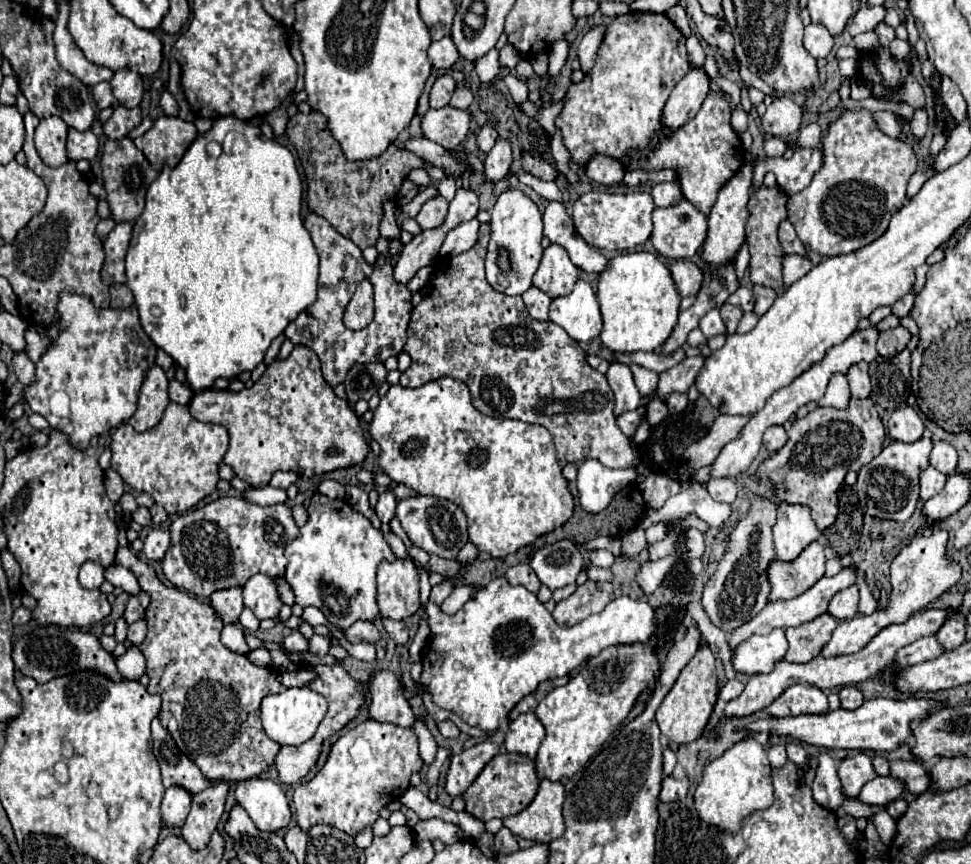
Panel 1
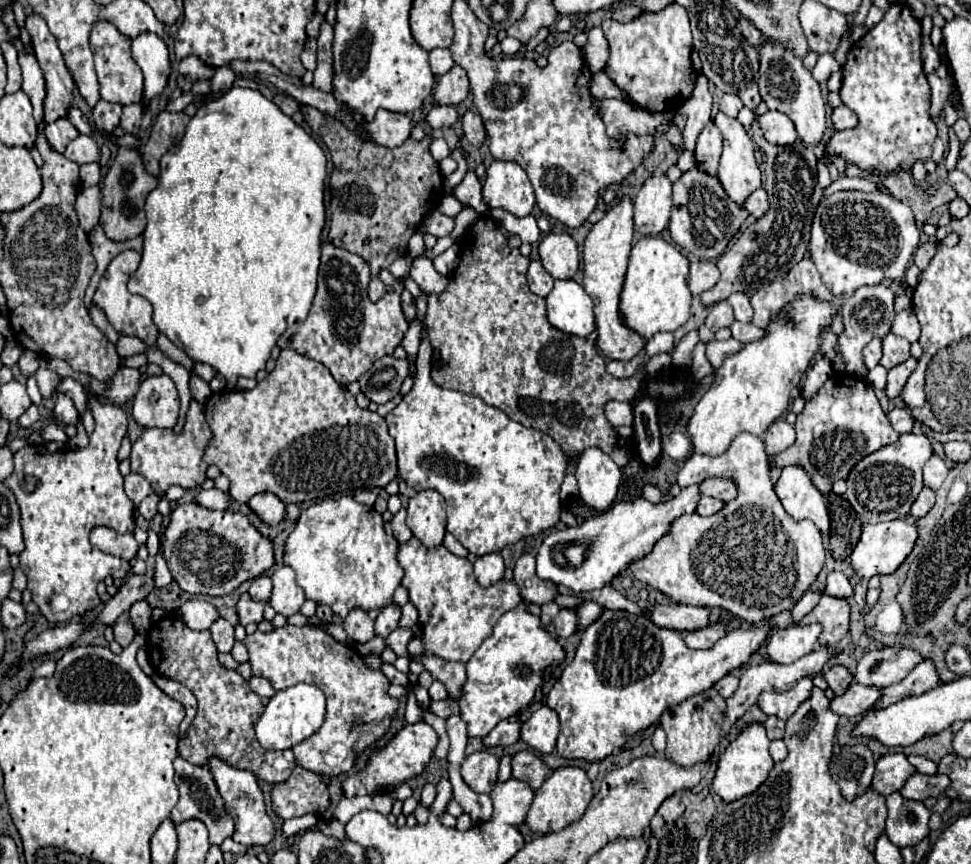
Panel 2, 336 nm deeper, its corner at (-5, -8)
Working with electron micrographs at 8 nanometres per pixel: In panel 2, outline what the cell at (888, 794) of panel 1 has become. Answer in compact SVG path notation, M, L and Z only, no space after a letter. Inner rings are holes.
M912 774L906 780L906 786L902 786L900 794L910 800L924 800L928 796L940 796L950 786L950 780L946 776L924 776L924 774Z

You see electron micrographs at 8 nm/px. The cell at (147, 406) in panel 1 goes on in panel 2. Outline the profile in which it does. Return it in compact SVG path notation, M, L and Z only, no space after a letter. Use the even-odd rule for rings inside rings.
M150 376L140 384L132 416L142 428L174 428L180 400L170 376Z

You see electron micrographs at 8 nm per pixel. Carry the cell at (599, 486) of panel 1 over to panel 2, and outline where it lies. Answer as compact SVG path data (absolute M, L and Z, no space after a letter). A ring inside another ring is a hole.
M598 448L582 452L576 464L576 480L580 498L594 510L606 512L618 494L620 468L614 460Z

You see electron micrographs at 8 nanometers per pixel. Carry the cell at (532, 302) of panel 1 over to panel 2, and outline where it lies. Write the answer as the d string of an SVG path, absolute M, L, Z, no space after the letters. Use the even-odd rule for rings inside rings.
M538 260L530 262L530 268L528 268L526 276L528 276L528 286L534 294L538 294L540 298L546 298L546 294L550 294L554 278L544 270L544 266Z

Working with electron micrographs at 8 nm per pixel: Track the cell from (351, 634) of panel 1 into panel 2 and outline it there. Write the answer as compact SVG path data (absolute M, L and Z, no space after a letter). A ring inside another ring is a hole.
M354 608L342 622L342 628L346 630L348 638L354 640L356 644L366 644L372 640L374 634L374 620L360 608Z

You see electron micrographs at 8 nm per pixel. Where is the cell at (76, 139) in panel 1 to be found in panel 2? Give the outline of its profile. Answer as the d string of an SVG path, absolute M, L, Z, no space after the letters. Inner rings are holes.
M78 136L76 140L72 140L68 146L66 146L66 152L64 156L76 164L88 164L88 162L98 162L98 146L94 142L92 136Z

